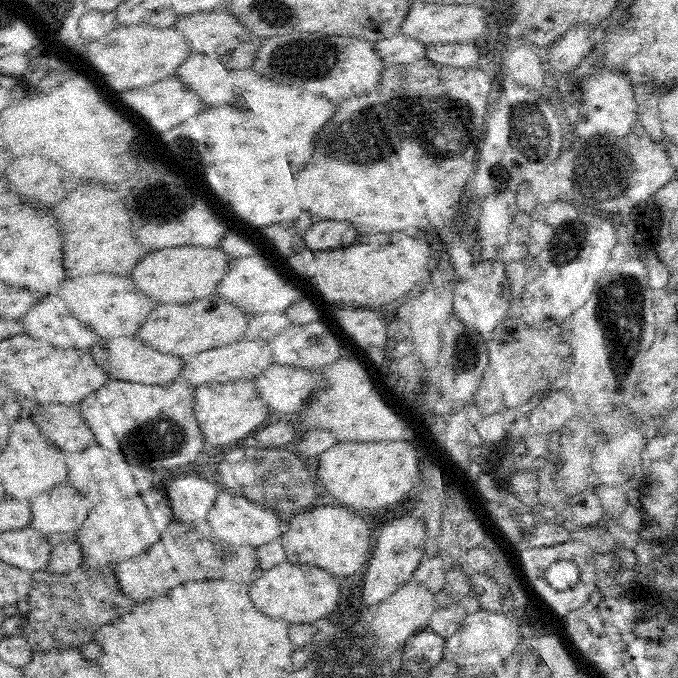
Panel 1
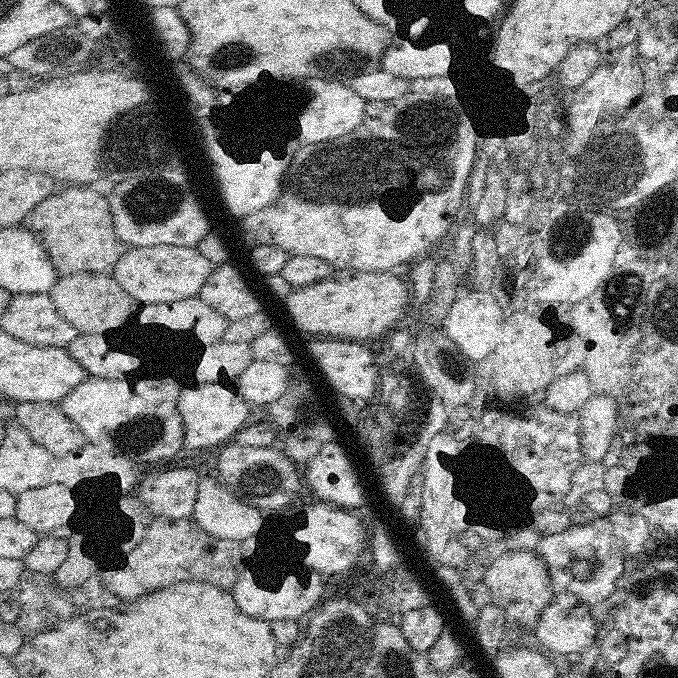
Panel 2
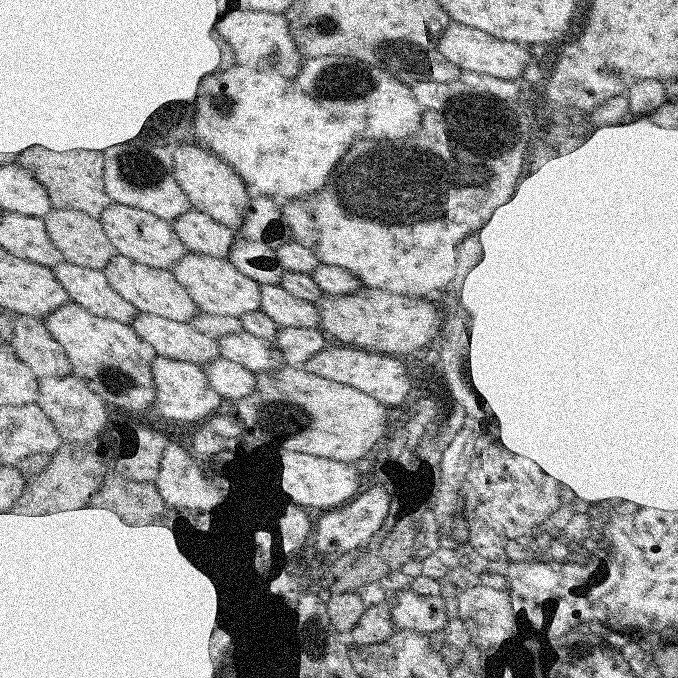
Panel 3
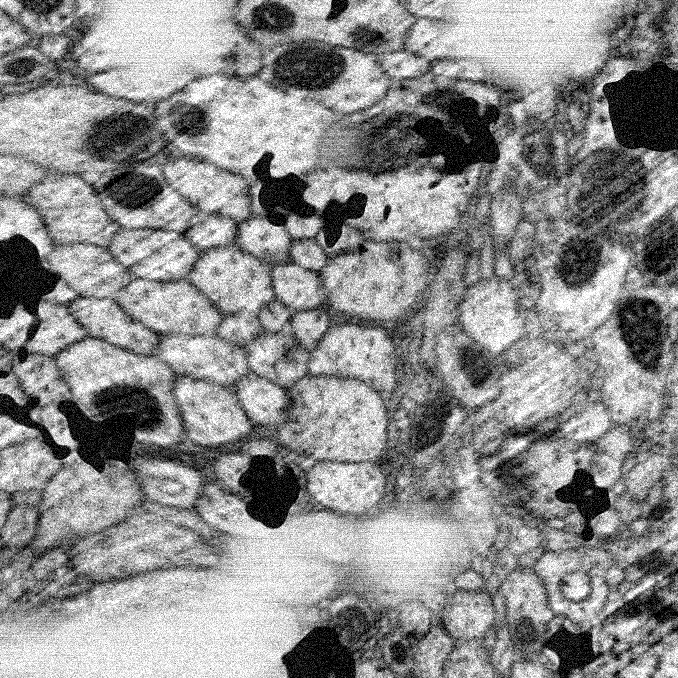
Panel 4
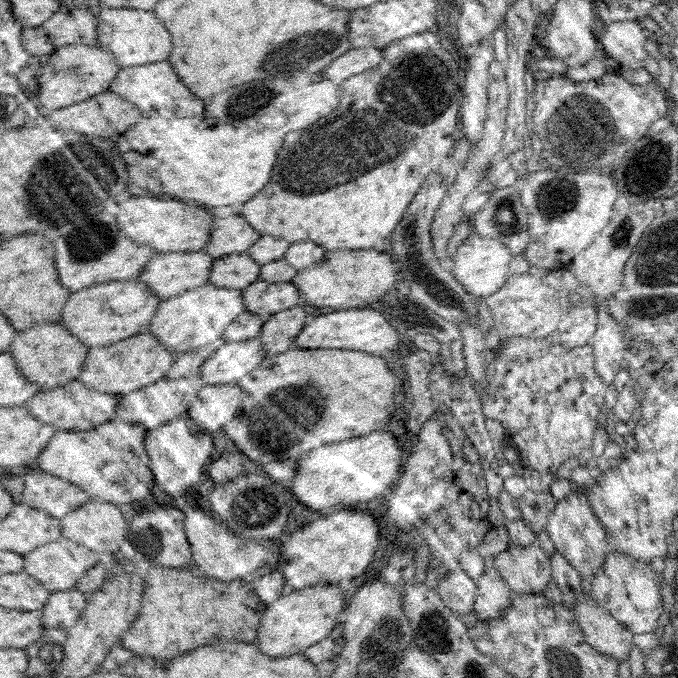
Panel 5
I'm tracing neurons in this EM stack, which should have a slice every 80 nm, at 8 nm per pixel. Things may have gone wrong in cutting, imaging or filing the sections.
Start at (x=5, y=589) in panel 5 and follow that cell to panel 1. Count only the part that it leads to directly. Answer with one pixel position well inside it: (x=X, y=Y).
(x=29, y=549)

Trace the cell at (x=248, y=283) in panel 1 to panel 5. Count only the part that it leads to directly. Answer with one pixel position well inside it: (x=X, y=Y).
(x=197, y=317)

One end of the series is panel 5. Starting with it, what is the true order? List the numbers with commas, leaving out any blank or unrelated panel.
5, 3, 2, 4, 1

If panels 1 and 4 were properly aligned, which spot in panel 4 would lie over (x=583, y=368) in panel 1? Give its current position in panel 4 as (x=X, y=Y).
(x=615, y=390)

